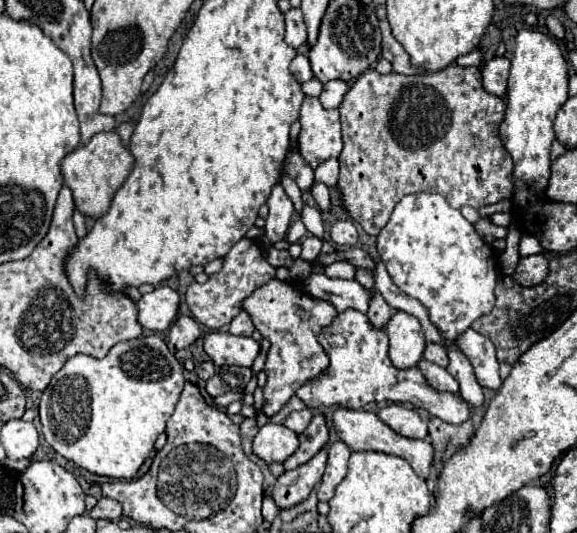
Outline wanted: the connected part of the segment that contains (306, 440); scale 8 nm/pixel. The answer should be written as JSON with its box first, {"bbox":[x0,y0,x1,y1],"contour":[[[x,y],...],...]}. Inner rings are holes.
{"bbox":[283,414,329,470],"contour":[[[315,414],[311,424],[299,434],[299,448],[295,450],[293,456],[289,456],[283,466],[285,470],[293,470],[305,462],[309,462],[329,440],[329,430],[327,430],[327,422],[323,414]]]}

